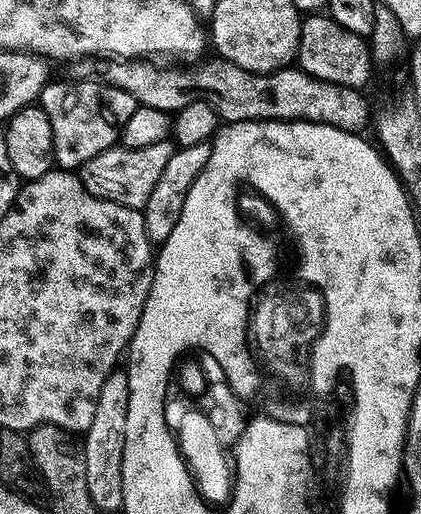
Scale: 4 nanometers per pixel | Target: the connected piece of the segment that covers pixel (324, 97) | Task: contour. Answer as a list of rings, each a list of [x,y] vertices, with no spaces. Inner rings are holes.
[[[104,58],[99,61],[100,73],[99,79],[105,84],[113,84],[118,90],[126,90],[126,94],[130,94],[136,99],[137,105],[142,108],[153,108],[154,110],[162,110],[169,114],[175,114],[178,110],[182,110],[186,106],[190,106],[190,102],[202,102],[209,104],[213,111],[216,112],[217,117],[221,121],[233,124],[234,122],[246,122],[247,120],[309,120],[310,122],[318,122],[326,126],[334,126],[338,130],[346,130],[347,132],[355,132],[357,134],[363,133],[370,124],[370,100],[363,95],[365,94],[361,89],[351,88],[350,86],[342,86],[334,82],[322,82],[318,78],[314,78],[310,74],[306,74],[298,66],[289,66],[287,68],[279,68],[276,72],[251,72],[250,70],[242,70],[242,66],[234,66],[229,60],[221,60],[219,58],[211,58],[212,60],[197,63],[195,66],[172,66],[176,68],[155,68],[155,63],[144,60],[121,60],[119,58]]]

